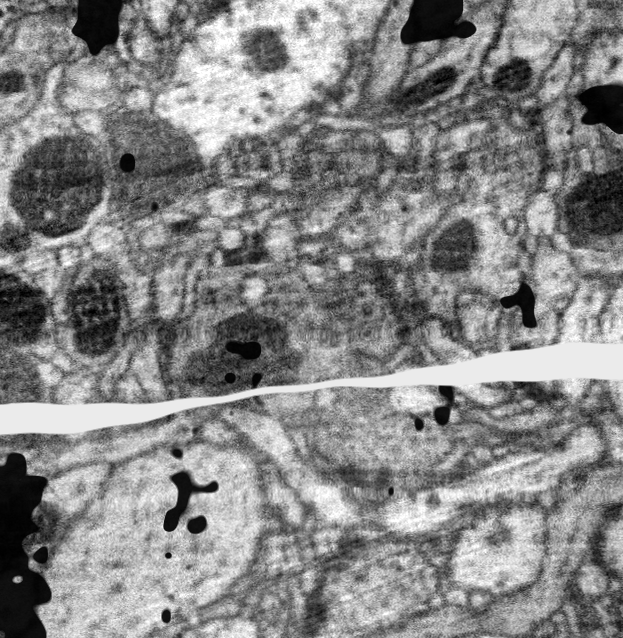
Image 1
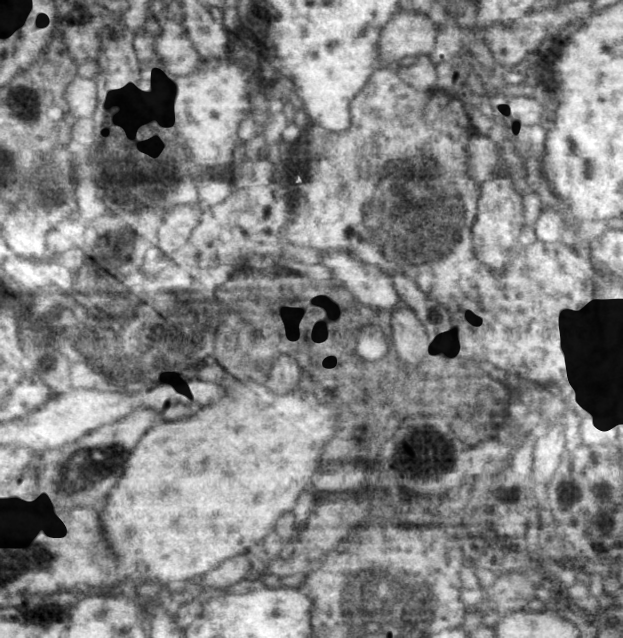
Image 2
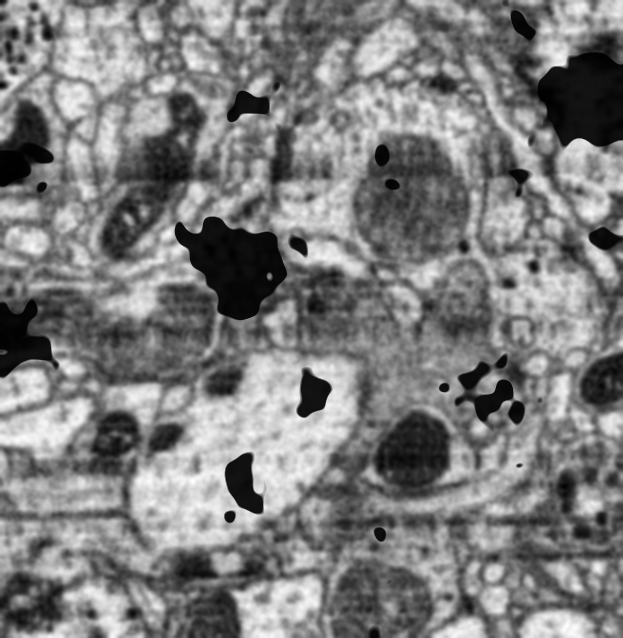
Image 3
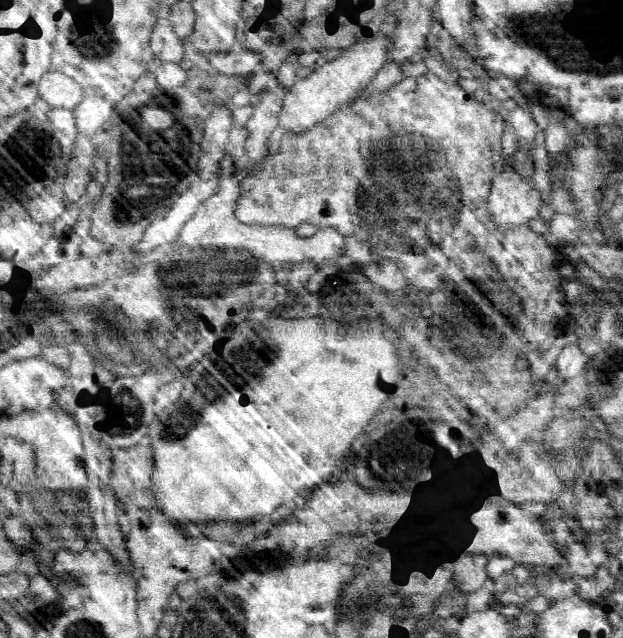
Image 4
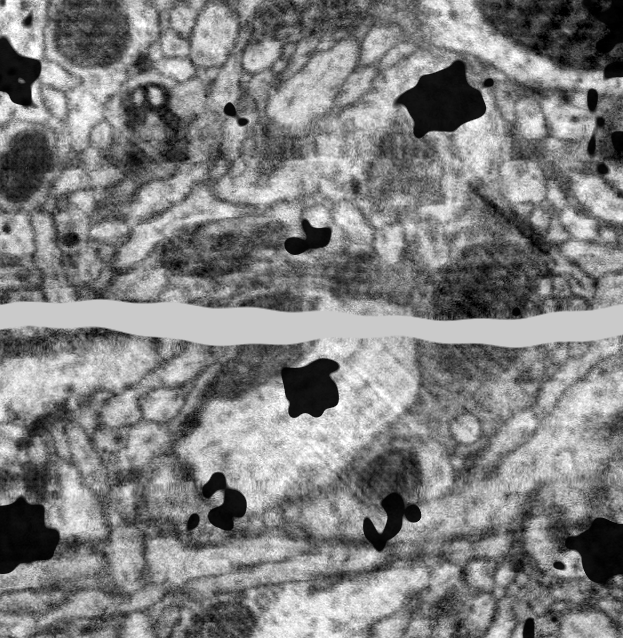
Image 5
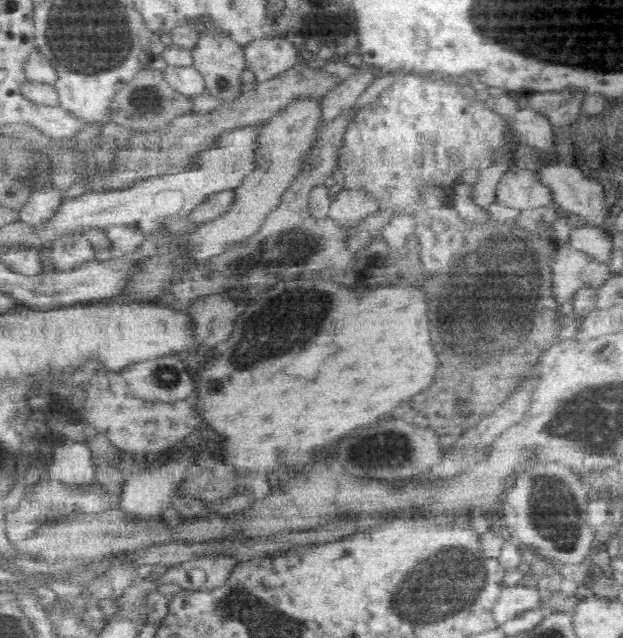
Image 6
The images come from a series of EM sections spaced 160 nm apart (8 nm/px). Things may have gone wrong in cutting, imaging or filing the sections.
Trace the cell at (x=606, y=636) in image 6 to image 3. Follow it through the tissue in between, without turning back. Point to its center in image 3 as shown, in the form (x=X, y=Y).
(x=559, y=635)

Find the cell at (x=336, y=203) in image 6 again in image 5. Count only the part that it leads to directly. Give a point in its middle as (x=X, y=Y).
(x=347, y=215)

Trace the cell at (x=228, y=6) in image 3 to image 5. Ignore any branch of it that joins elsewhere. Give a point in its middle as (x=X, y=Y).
(x=217, y=32)

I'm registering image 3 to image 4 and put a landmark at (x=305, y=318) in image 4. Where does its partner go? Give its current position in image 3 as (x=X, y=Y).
(x=305, y=318)

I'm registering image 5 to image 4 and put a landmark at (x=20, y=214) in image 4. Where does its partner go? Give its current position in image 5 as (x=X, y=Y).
(x=20, y=207)

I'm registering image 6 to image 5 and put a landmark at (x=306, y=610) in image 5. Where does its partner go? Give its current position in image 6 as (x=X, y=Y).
(x=306, y=590)

